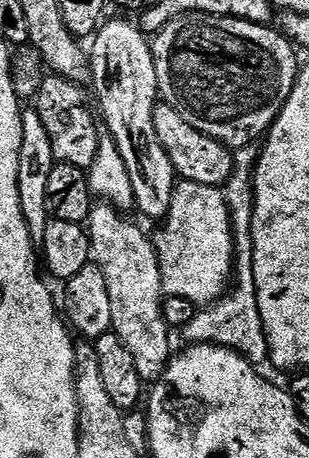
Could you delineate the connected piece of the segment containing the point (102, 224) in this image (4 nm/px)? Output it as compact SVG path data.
M107 202L93 207L86 227L94 263L105 275L109 291L112 331L130 351L140 379L150 384L159 380L171 360L171 329L164 320L163 288L158 254L149 233L127 220L125 213Z

